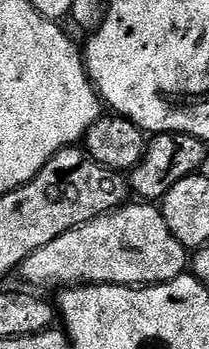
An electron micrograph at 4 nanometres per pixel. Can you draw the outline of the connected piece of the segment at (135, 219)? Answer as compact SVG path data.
M138 204L142 206L123 205L111 214L100 216L83 226L64 232L52 244L44 244L32 256L24 259L20 267L20 275L26 282L34 286L58 286L69 288L79 284L96 286L153 286L159 282L171 282L179 278L188 266L188 251L185 246L172 236L172 228L164 220L161 209L154 204Z

